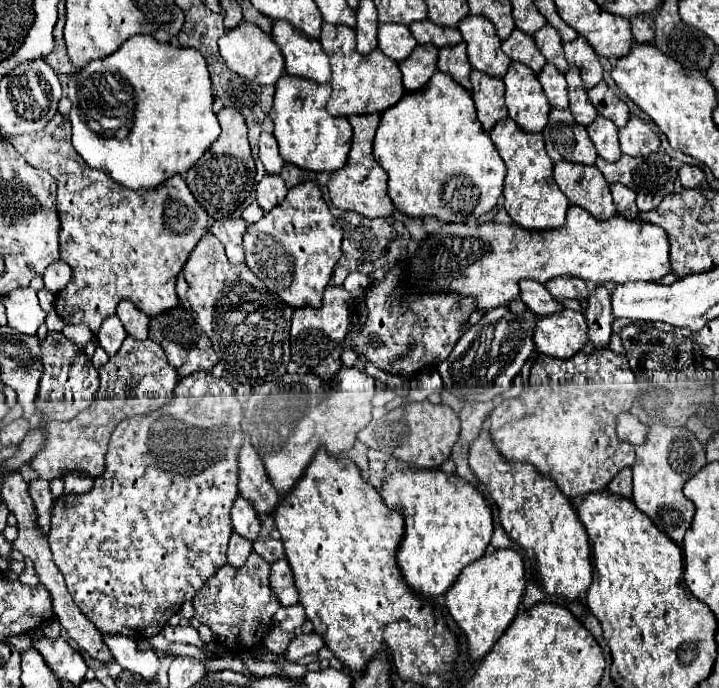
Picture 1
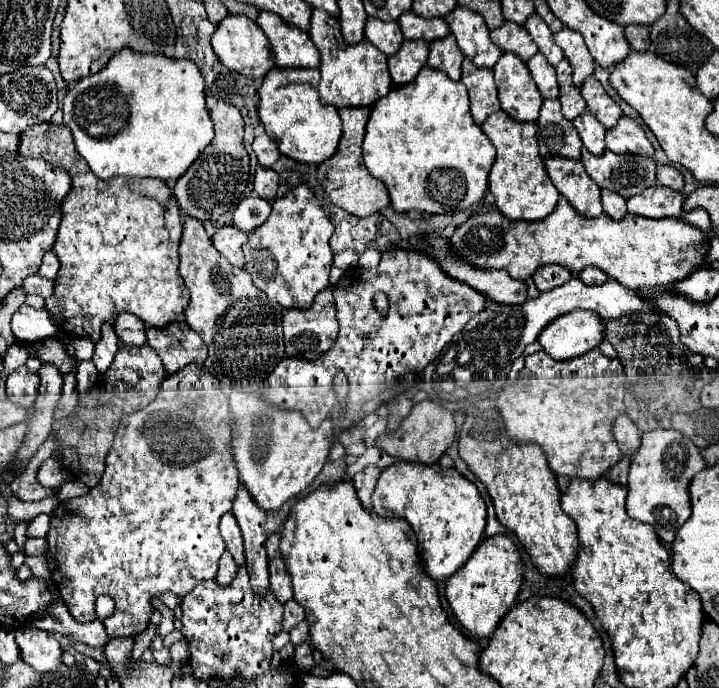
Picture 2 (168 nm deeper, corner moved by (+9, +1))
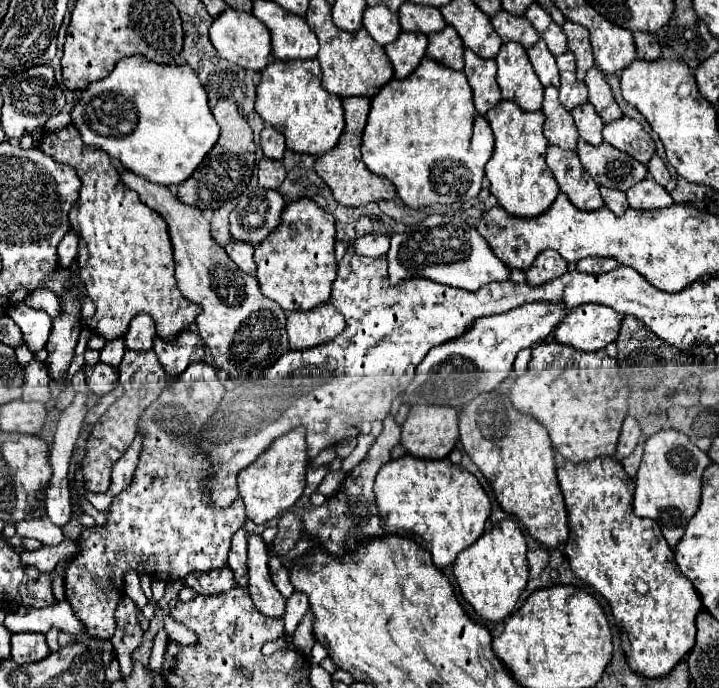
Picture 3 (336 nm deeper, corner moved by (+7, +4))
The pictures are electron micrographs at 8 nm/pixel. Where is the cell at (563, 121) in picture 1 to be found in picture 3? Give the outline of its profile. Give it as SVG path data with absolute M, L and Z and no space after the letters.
M545 88L545 100L541 108L543 114L547 116L545 128L543 128L545 138L549 140L549 144L555 144L563 150L575 150L579 132L575 128L573 116L563 108L557 96L559 96L557 88Z

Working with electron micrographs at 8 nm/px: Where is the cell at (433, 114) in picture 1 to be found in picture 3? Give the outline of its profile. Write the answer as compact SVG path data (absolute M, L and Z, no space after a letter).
M425 56L411 76L387 82L371 100L361 154L367 168L395 184L409 208L427 208L475 198L493 144L491 126L475 110L465 74Z

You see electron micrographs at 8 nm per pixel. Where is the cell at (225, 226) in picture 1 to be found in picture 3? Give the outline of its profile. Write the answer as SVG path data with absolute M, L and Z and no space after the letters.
M231 240L225 246L225 252L231 256L231 260L247 274L255 276L255 262L253 262L253 250L255 246L251 246L249 242L239 242L239 240Z

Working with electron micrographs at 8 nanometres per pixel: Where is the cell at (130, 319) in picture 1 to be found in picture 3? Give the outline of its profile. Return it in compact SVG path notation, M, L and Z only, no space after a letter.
M139 314L131 320L125 338L125 346L129 350L151 350L155 336L155 322L147 314Z

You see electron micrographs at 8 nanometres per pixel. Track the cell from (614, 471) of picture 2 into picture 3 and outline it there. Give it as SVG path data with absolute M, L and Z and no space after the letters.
M641 440L641 442L639 442L639 446L635 448L635 452L633 452L629 458L621 460L621 464L623 464L625 472L627 472L631 478L635 476L635 472L637 472L637 468L639 468L639 462L641 462L641 456L643 456L643 442L645 442L645 440Z

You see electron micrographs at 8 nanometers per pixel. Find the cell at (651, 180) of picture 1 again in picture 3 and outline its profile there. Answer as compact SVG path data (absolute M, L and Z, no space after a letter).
M579 140L577 154L579 154L583 168L601 186L627 192L637 182L647 178L645 164L641 164L633 156L613 148L607 142L603 142L601 146L591 146L591 144Z

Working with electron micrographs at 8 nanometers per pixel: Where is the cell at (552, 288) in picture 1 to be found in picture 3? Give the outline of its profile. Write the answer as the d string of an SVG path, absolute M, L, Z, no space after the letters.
M545 250L543 254L539 254L539 258L535 258L531 270L527 270L525 274L531 286L541 286L545 282L563 276L565 272L567 272L567 262L563 262L563 258L559 258L559 254L555 254L553 250Z

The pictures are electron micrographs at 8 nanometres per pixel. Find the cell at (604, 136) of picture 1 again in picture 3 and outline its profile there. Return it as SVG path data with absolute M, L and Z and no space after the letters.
M589 102L577 106L577 108L571 112L571 116L575 118L577 130L579 130L581 138L583 138L587 144L599 146L599 144L603 142L601 130L603 130L605 124L603 124L601 116L595 112L595 108L593 108Z

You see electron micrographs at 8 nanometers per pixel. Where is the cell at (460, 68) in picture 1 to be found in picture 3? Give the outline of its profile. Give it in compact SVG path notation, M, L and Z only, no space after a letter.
M445 26L441 32L435 32L429 38L427 56L441 62L447 68L463 70L463 42L453 26Z

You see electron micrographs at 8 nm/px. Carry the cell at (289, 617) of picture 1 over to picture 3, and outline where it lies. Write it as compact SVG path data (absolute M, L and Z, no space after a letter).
M297 592L297 596L291 596L291 604L287 604L285 620L283 620L287 634L293 634L293 630L297 628L301 618L307 614L307 610L309 610L307 596L303 596L301 592Z

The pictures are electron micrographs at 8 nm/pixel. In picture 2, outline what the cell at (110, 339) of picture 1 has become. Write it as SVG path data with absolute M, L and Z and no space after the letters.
M103 325L101 339L97 341L95 355L93 355L93 363L95 363L101 379L109 371L109 365L113 363L113 357L117 355L117 349L119 349L119 339L117 339L113 327L111 325Z

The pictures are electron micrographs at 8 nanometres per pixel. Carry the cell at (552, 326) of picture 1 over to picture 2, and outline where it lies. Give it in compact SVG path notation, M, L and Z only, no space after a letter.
M577 309L577 313L567 313L545 327L539 343L553 359L573 359L595 349L603 341L603 331L605 327L597 313Z

